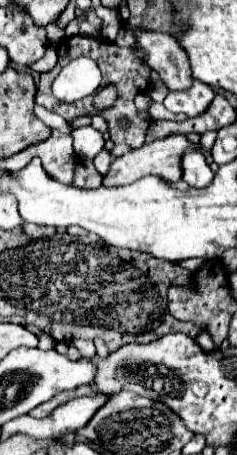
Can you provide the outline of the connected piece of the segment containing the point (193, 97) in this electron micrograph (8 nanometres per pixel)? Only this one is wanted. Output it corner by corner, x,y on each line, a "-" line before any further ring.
194,81
194,85
186,91
168,93
168,97
164,99
164,107
172,113
184,113
188,117
198,117
210,107
210,101
214,99
214,95
216,93
206,83

